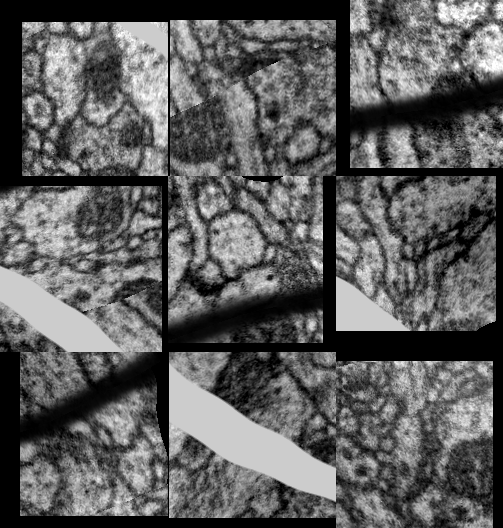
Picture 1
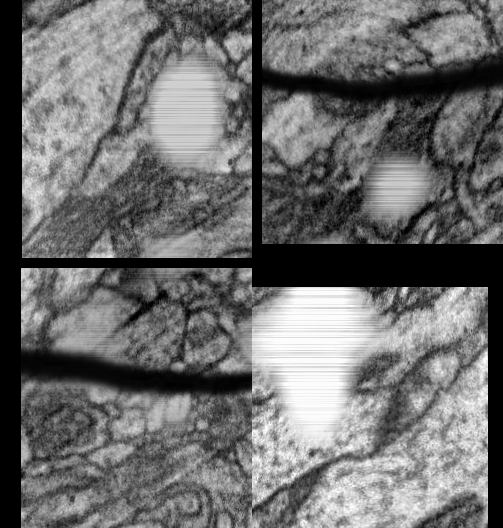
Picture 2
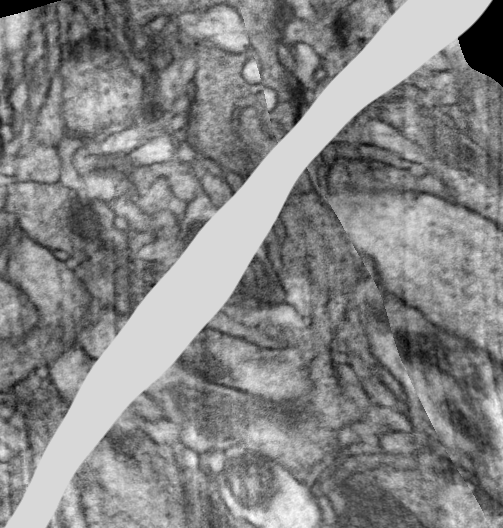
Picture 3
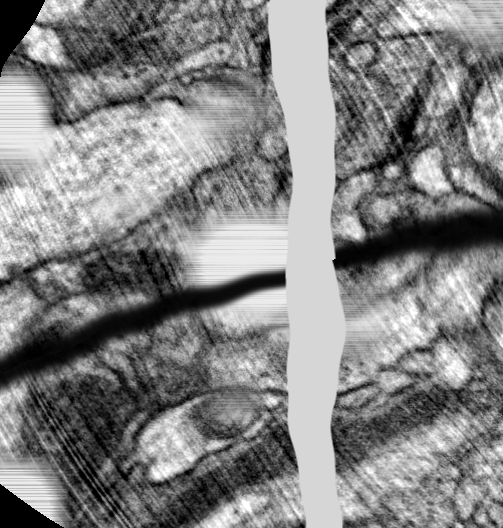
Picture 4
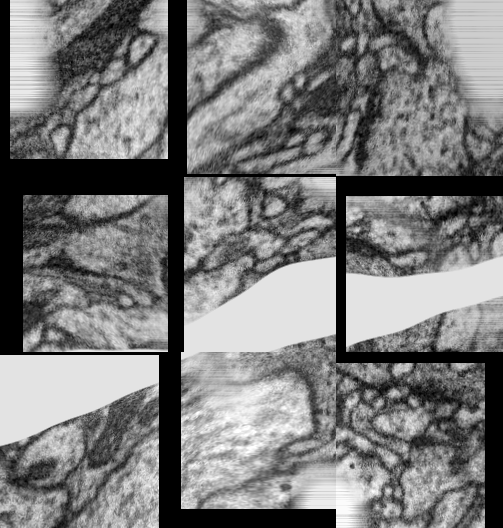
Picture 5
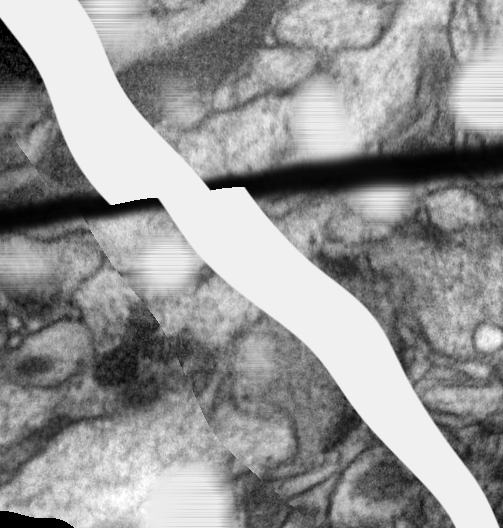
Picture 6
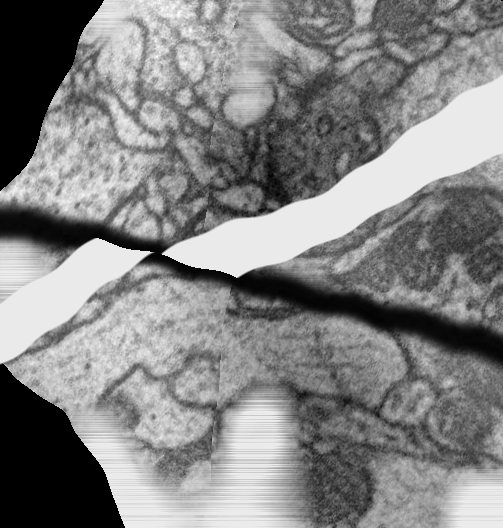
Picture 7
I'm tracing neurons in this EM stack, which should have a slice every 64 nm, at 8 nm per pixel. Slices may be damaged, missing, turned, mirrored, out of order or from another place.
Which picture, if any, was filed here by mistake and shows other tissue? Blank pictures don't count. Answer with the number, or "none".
1

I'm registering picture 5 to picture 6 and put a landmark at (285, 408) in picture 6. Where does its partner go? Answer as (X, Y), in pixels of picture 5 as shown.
(297, 387)

